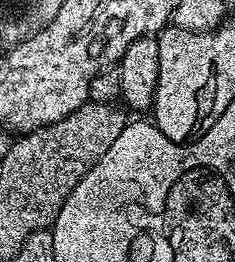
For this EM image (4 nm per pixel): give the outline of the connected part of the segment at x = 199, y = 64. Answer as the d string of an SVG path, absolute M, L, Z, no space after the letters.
M170 25L160 31L159 72L153 93L151 121L167 136L167 140L182 144L201 137L215 124L213 98L209 98L209 42L205 38L193 38L193 30L180 30Z

